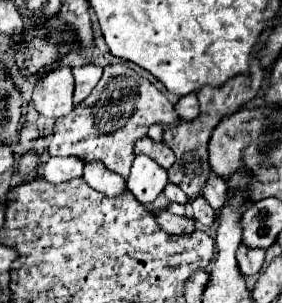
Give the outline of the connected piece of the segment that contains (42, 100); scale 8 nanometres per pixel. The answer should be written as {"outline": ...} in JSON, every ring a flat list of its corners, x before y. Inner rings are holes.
{"outline":[[59,67,43,75,33,89,35,109,47,117,57,119,73,111,73,73,69,67]]}

